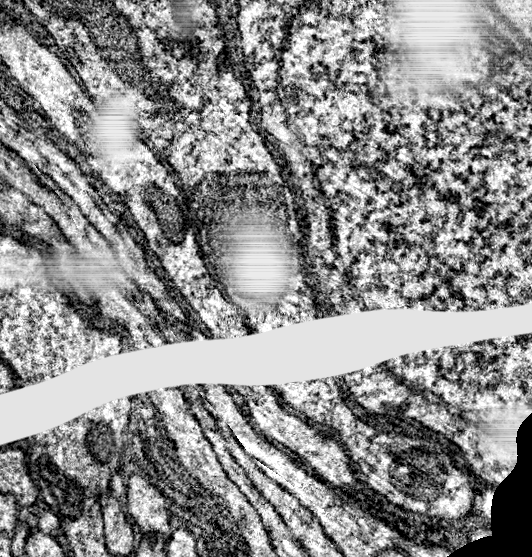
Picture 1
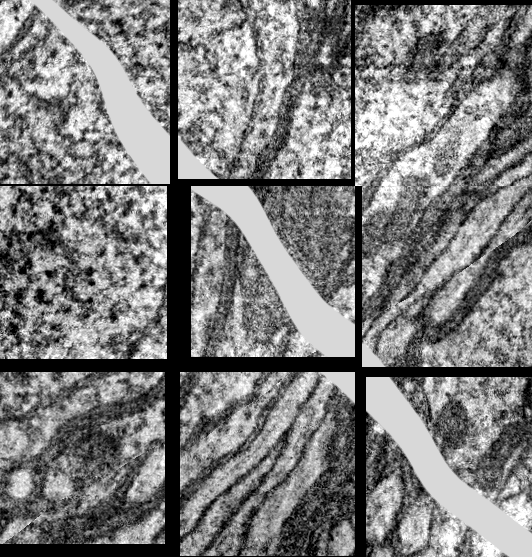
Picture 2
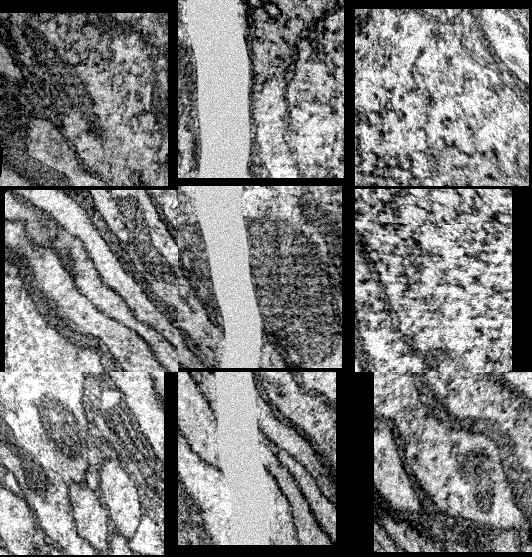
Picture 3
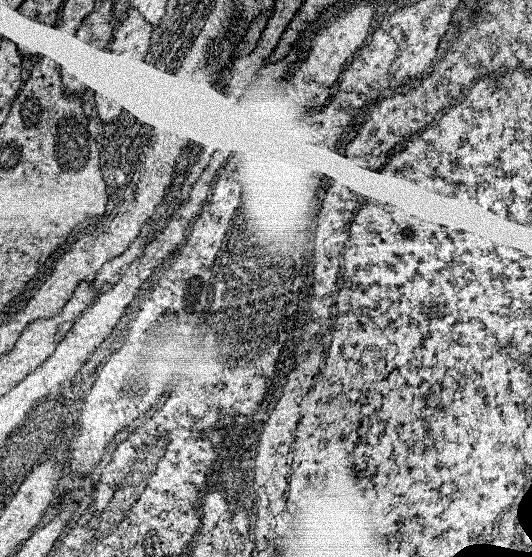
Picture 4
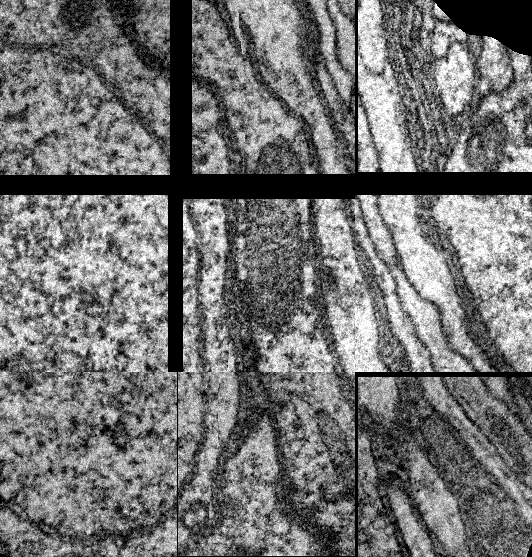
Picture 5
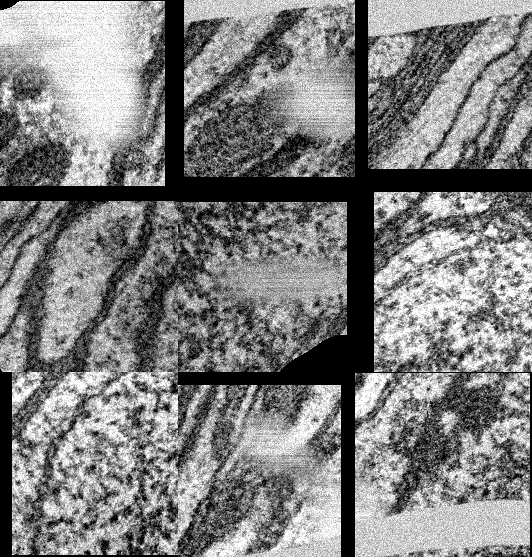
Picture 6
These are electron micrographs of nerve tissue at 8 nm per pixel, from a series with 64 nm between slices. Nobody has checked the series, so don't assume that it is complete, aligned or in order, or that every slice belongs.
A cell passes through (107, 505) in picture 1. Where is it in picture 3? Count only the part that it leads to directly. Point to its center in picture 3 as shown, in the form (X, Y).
(90, 520)

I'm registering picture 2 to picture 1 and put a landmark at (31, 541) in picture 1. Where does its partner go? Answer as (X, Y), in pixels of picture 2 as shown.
(527, 507)

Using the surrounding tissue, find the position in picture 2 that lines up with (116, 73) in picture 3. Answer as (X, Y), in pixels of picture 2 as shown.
(395, 55)

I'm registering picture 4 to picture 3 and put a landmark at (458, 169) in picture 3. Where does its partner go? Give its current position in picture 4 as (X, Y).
(453, 395)

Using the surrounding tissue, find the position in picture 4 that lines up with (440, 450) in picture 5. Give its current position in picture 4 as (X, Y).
(42, 429)

